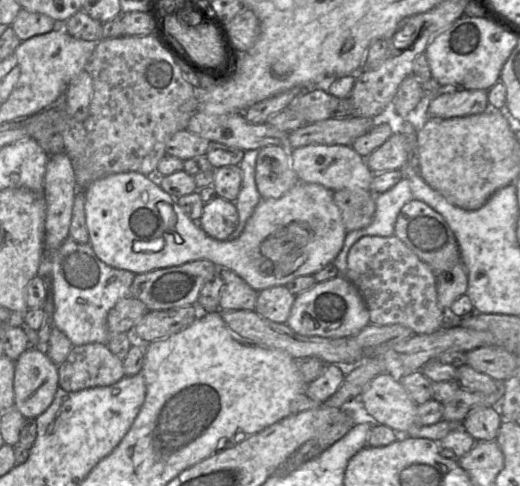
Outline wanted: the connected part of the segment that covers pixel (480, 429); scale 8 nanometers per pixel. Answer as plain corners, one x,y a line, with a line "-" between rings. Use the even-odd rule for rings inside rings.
497,407
475,408
462,421
464,428
476,441
496,440
502,416

